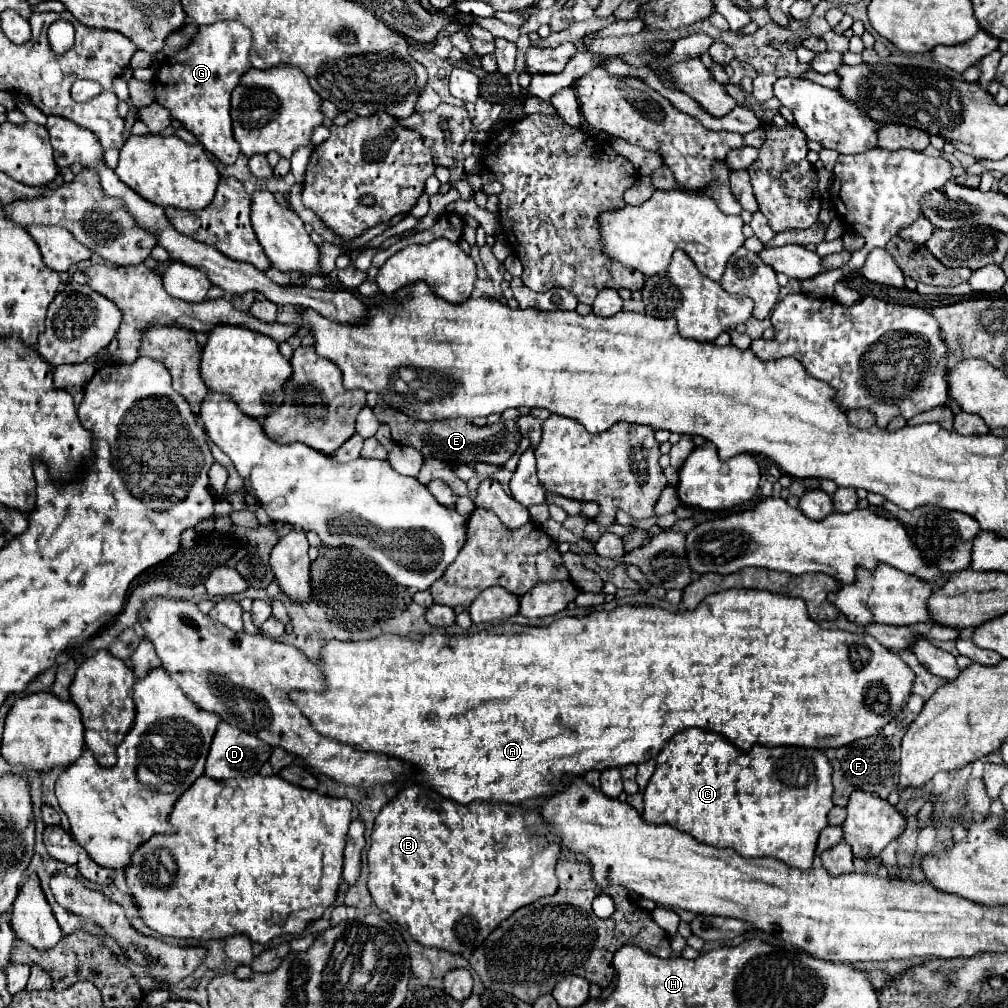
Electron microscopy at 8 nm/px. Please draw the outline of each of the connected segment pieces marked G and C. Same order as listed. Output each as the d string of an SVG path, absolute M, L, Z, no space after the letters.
M224 20L200 26L196 36L174 56L166 58L166 62L154 74L154 94L156 102L166 106L176 120L184 124L188 132L192 132L202 146L214 154L224 164L234 164L240 146L232 136L232 120L230 120L230 96L232 88L252 68L248 56L252 50L252 32L244 28L240 22Z
M688 728L684 732L678 732L676 736L672 736L668 740L668 744L660 750L658 760L656 760L656 770L644 790L644 820L652 822L652 824L670 824L682 832L688 832L690 836L694 836L696 840L700 840L702 844L710 844L716 848L732 848L736 850L740 856L744 858L760 858L760 856L772 856L776 860L782 860L788 866L796 866L800 870L808 870L812 868L814 862L814 852L816 852L816 842L818 842L818 834L820 830L828 824L826 816L832 808L832 766L828 764L828 758L822 750L812 750L812 748L798 748L798 746L776 746L776 748L768 748L762 744L756 744L752 750L748 752L740 752L734 744L730 744L728 740L724 740L724 736L716 734L716 732L704 732L700 728Z

